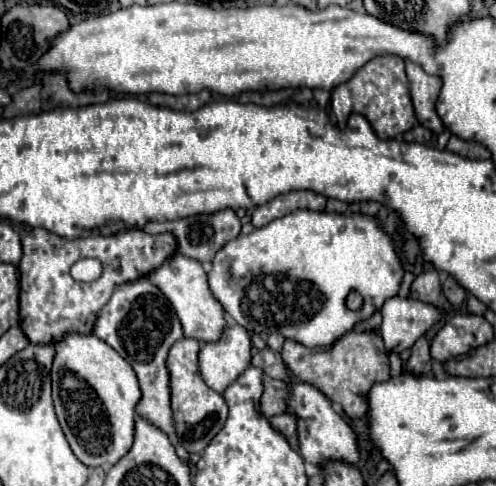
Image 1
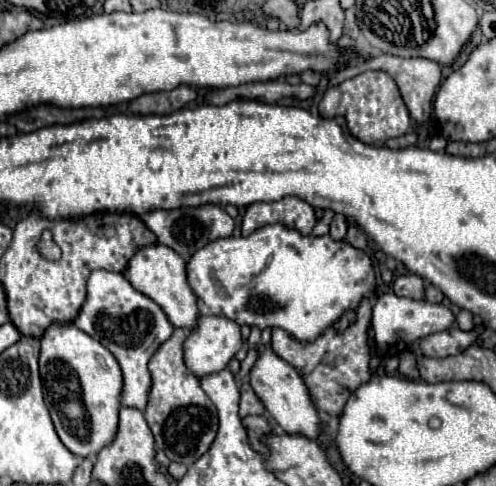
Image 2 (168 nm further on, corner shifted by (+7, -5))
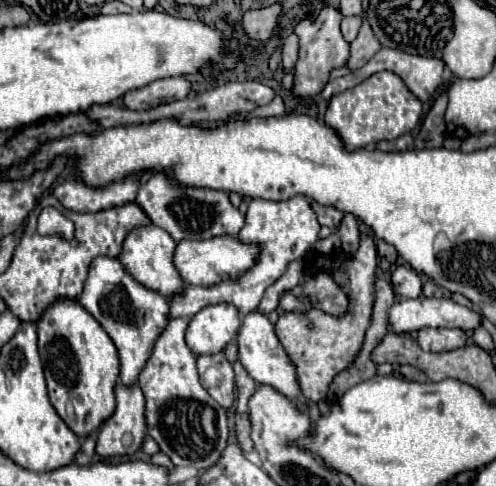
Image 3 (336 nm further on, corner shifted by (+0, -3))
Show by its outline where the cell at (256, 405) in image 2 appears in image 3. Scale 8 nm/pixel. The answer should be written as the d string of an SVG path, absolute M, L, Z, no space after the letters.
M240 362L234 364L234 372L236 372L236 384L238 384L236 412L248 412L248 400L252 398L252 392L256 392L256 382L246 374Z

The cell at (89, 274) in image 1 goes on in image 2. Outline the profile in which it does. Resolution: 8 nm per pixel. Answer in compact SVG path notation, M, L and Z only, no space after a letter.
M93 270L87 280L87 296L75 318L75 326L99 340L119 362L123 370L121 404L145 410L149 396L149 358L173 334L173 324L167 320L159 304L137 292L119 272Z

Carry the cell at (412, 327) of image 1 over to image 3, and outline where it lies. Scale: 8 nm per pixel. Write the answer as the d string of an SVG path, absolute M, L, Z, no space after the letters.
M400 298L388 312L388 332L396 334L418 332L420 328L460 328L468 332L478 324L478 312L460 306L450 298Z

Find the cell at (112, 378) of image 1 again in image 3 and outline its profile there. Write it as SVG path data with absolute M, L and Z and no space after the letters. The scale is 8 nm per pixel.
M78 300L54 302L46 308L36 326L52 406L76 436L84 438L94 434L96 428L112 416L112 408L116 408L112 388L118 384L120 358L114 342Z

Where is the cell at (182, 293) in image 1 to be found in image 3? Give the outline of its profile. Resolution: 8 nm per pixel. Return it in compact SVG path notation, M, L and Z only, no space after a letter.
M142 226L134 228L126 240L120 254L120 262L124 268L132 274L134 280L144 284L146 288L152 288L154 292L160 292L162 296L176 296L180 288L184 288L184 280L180 280L180 274L176 268L172 268L172 248L176 248L176 242L170 238L170 234L158 226Z

